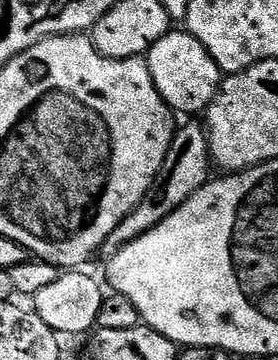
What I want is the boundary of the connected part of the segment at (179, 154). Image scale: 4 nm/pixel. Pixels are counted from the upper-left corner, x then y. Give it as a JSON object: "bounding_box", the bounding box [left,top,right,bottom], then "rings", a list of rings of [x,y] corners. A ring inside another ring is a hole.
{"bounding_box":[101,123,212,258],"rings":[[[202,123],[187,124],[184,128],[182,125],[176,131],[175,137],[171,139],[169,154],[165,154],[165,162],[161,162],[161,170],[157,174],[153,186],[149,186],[145,198],[141,198],[135,211],[130,212],[119,223],[117,230],[113,230],[113,234],[109,234],[109,238],[103,243],[101,249],[102,255],[105,254],[104,257],[107,258],[115,256],[129,242],[141,238],[141,234],[145,234],[149,230],[153,230],[153,226],[165,222],[165,218],[169,218],[169,214],[173,214],[173,210],[181,207],[196,190],[208,183],[207,171],[212,171],[212,168],[211,152],[207,149],[207,134],[204,125]]]}

